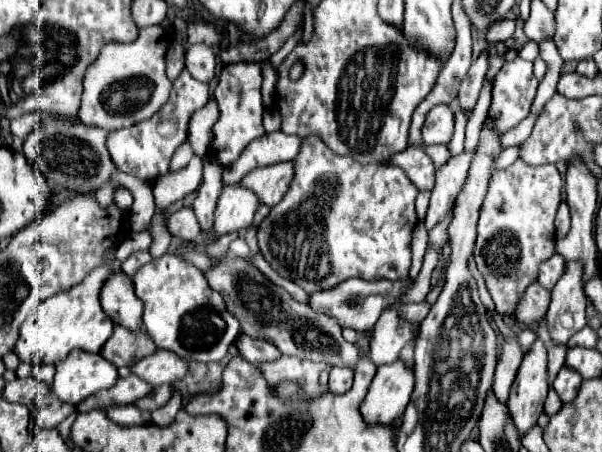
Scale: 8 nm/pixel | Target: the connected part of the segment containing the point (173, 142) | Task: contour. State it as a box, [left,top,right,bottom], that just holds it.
[107,67,209,181]

